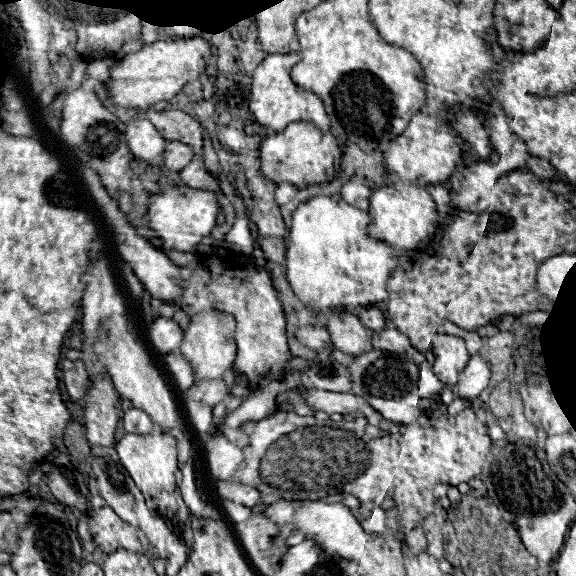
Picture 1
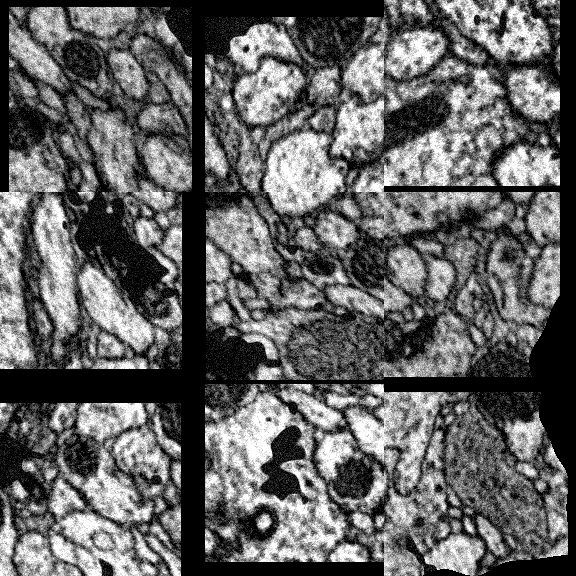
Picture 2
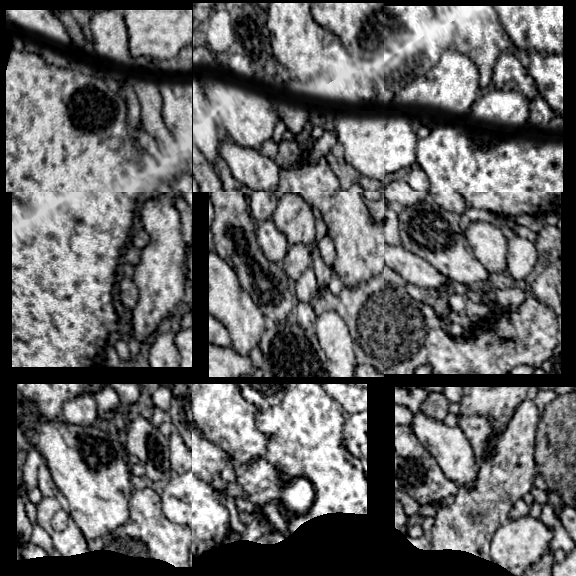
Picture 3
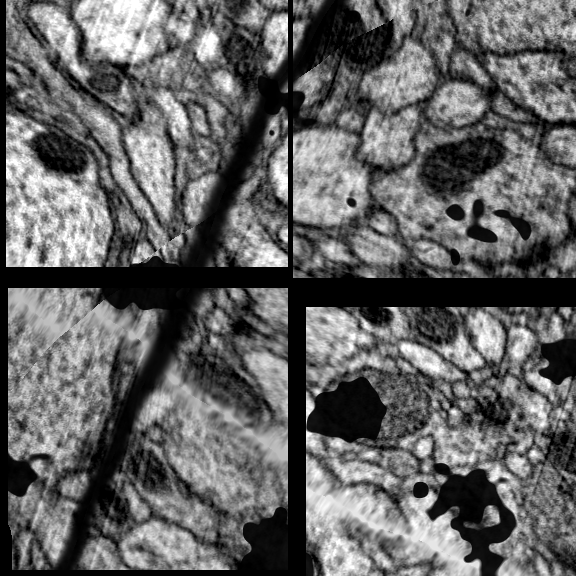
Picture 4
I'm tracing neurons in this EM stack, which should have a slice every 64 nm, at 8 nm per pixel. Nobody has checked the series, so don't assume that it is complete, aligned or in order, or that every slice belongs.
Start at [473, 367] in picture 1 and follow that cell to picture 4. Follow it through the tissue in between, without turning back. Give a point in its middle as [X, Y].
[521, 340]

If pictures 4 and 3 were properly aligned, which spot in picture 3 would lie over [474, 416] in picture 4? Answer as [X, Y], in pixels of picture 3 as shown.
[480, 335]

